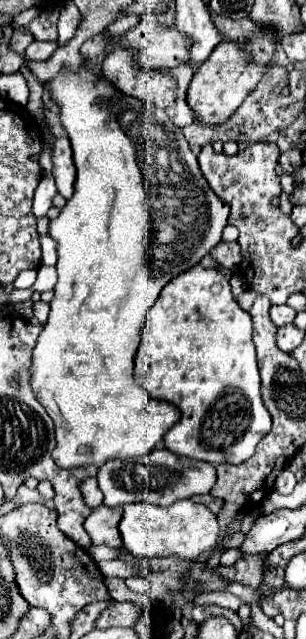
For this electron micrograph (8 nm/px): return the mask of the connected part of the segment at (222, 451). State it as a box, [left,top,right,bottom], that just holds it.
[135,265,273,463]

